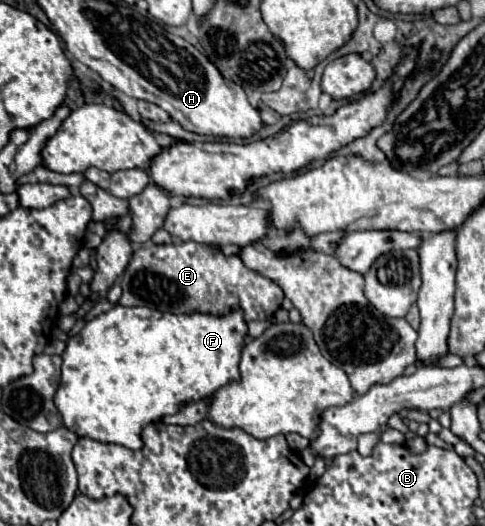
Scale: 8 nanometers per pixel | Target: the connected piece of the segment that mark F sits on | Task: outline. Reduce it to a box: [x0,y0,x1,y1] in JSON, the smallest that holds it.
[55,307,247,449]

